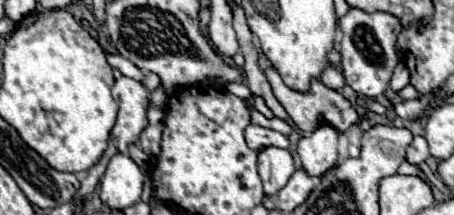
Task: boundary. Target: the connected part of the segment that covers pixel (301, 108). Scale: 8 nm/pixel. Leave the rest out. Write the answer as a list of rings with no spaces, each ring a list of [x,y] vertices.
[[[259,54],[259,68],[265,72],[267,76],[267,82],[271,84],[273,88],[273,94],[275,98],[281,102],[281,106],[287,110],[287,114],[291,116],[291,120],[303,130],[315,130],[319,122],[329,122],[333,128],[337,130],[345,130],[347,126],[351,124],[357,124],[359,122],[359,114],[355,112],[353,104],[349,100],[345,100],[337,90],[333,88],[327,88],[319,78],[313,78],[311,86],[307,92],[295,92],[295,90],[289,90],[289,86],[285,86],[285,82],[281,80],[281,76],[277,74],[277,70],[273,70],[273,66],[269,66],[269,60],[265,58],[265,54]]]

